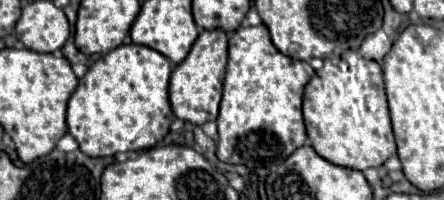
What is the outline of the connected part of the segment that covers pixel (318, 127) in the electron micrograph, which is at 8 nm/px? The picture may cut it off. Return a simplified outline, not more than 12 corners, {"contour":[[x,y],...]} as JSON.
{"contour":[[355,50],[305,86],[315,152],[367,170],[397,152],[381,66]]}

